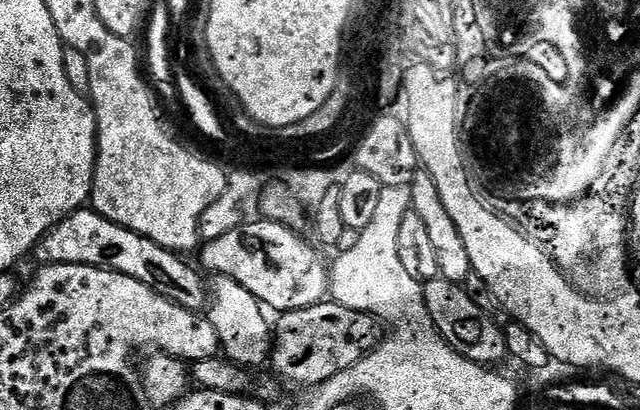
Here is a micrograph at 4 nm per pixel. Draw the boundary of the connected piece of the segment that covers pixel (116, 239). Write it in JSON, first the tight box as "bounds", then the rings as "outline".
{"bounds":[33,206,205,310],"outline":[[[90,206],[79,208],[60,224],[50,228],[35,245],[33,256],[39,259],[40,265],[84,264],[112,268],[129,278],[137,278],[137,282],[145,282],[145,286],[186,308],[199,310],[205,304],[205,284],[199,281],[198,274],[183,261],[186,259],[133,230],[121,227]]]}

